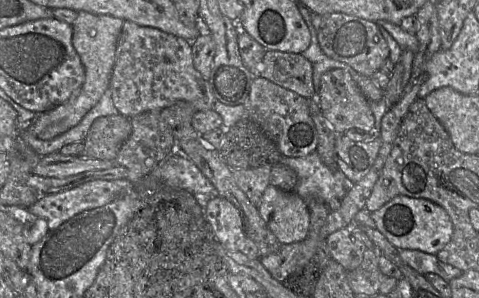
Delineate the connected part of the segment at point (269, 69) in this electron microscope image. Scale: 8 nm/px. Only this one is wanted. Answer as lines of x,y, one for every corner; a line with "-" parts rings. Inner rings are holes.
266,50
259,75
307,99
315,94
312,64
301,53

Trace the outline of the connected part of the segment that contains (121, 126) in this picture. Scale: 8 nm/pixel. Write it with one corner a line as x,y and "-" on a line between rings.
121,113
98,117
83,140
84,157
114,160
132,131
130,118

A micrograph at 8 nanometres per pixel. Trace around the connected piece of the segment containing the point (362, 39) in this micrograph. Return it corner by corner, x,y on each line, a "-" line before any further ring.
333,12
312,13
312,24
321,50
328,57
346,63
359,74
370,77
389,57
389,47
379,30
379,24
354,15

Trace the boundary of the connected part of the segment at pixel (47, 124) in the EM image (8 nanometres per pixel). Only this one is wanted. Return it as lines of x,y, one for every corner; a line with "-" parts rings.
86,11
77,12
78,15
71,24
73,29
72,44
85,68
85,80
66,102
37,114
27,127
27,132
42,140
54,138
78,124
85,114
97,104
109,87
116,58
116,47
124,20
106,14
93,14

